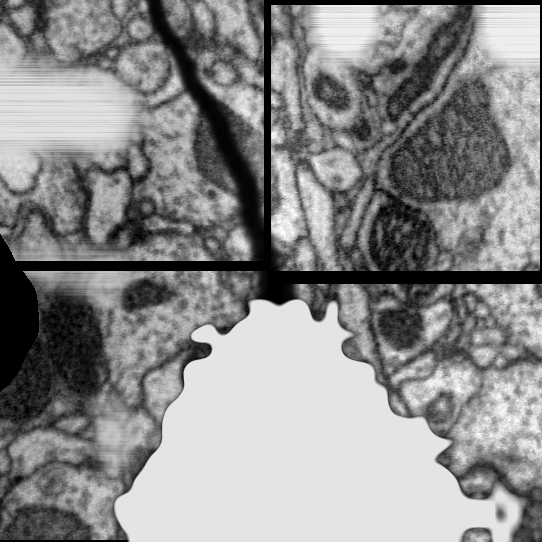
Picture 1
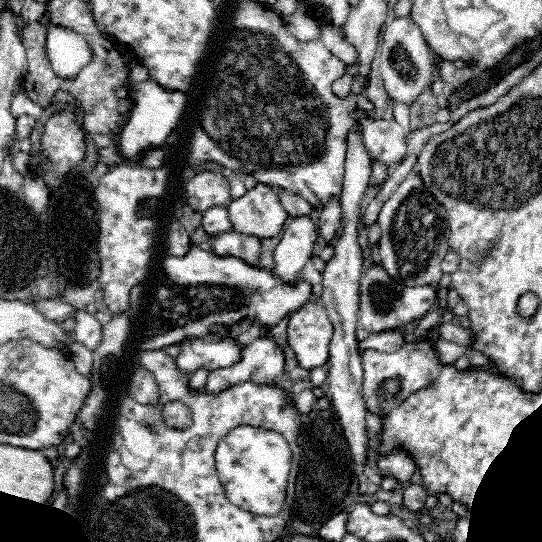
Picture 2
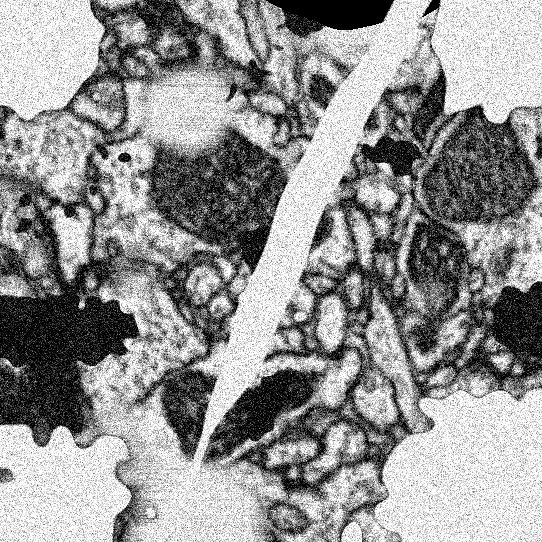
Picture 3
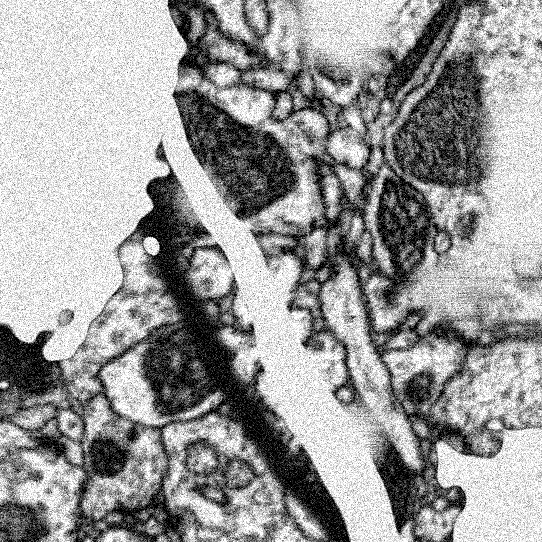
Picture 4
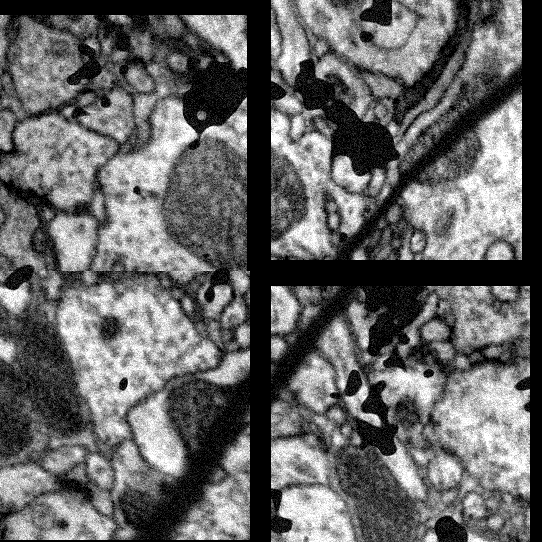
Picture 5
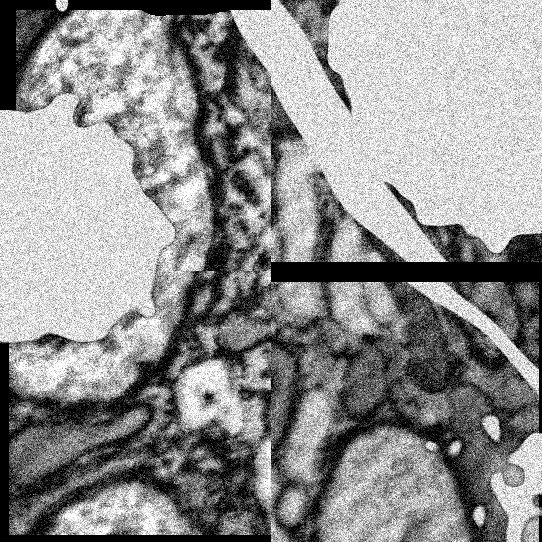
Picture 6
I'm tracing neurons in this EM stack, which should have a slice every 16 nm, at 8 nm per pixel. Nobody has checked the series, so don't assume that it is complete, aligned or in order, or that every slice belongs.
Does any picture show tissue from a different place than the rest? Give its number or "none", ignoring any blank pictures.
6

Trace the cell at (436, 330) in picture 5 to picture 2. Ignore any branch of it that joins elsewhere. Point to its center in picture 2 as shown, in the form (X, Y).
(449, 332)

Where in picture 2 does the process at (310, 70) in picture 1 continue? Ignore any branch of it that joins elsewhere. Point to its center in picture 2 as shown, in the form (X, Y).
(407, 67)

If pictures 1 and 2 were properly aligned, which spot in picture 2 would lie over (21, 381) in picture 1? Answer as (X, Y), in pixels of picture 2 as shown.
(12, 251)

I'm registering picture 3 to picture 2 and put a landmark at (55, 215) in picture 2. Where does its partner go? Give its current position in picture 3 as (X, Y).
(35, 372)

